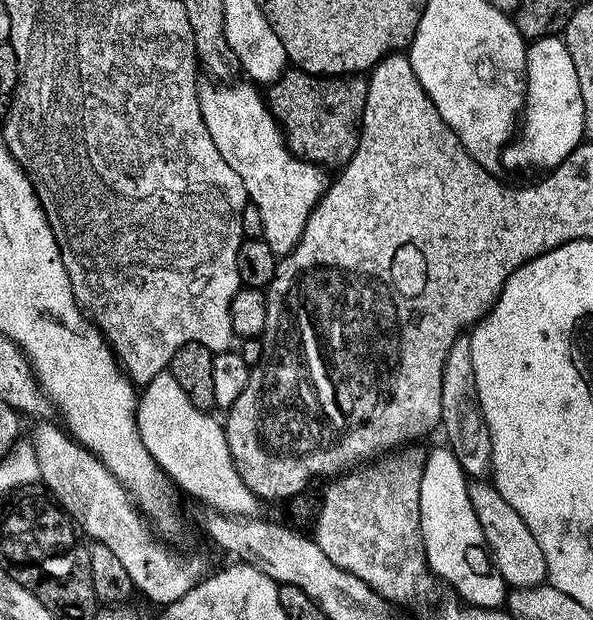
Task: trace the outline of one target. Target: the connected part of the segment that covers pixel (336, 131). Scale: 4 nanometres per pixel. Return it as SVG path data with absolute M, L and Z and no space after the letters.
M299 69L285 70L271 84L266 102L280 124L294 155L325 169L348 162L360 140L360 122L366 109L368 80L359 74L347 77L311 75Z

